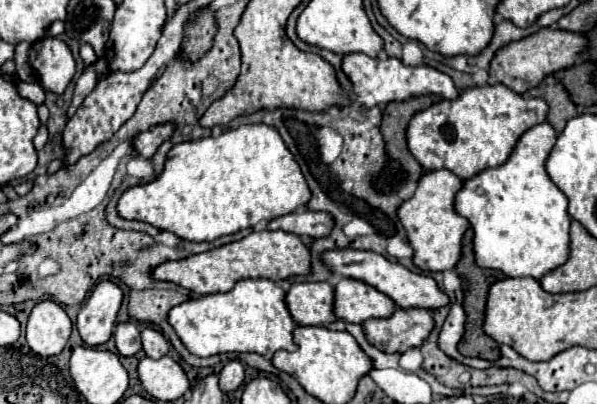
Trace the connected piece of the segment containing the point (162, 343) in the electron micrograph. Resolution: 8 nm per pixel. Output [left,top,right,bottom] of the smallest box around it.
[141,328,169,358]

